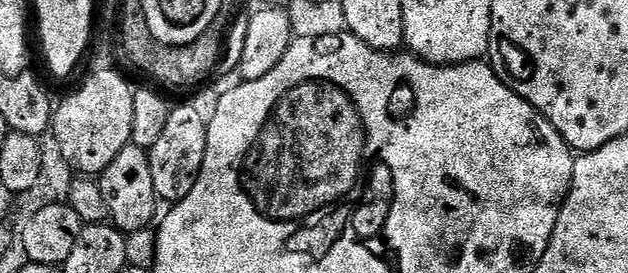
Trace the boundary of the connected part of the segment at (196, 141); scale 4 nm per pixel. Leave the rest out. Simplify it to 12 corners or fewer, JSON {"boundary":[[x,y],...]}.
{"boundary":[[192,105],[169,112],[148,151],[157,198],[177,203],[204,165],[208,127]]}

